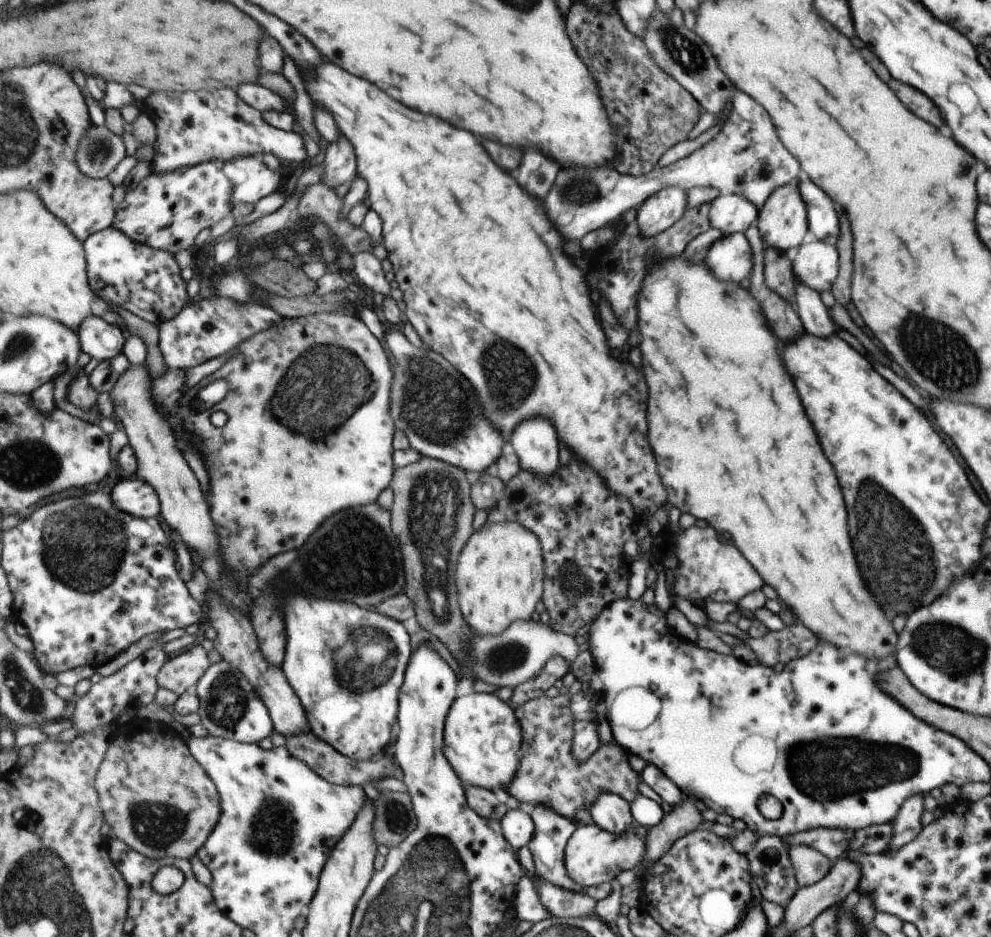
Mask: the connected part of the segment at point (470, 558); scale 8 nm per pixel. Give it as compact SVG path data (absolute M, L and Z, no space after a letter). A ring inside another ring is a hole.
M485 522L480 529L472 530L471 536L467 538L467 542L463 544L463 548L461 548L457 556L454 574L457 604L459 606L461 616L463 616L463 620L467 622L472 632L479 634L479 636L495 636L495 634L503 633L513 621L530 620L529 616L533 614L533 610L535 610L535 604L537 604L537 602L539 602L539 598L542 597L541 580L544 580L544 562L541 562L539 545L539 539L536 537L536 535L517 522Z

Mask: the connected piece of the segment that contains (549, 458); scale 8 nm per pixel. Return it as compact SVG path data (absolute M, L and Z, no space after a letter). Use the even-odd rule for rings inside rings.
M529 418L529 422L521 422L521 428L517 428L507 440L517 456L521 470L529 471L541 478L551 478L553 474L557 474L559 442L557 442L557 432L549 420Z

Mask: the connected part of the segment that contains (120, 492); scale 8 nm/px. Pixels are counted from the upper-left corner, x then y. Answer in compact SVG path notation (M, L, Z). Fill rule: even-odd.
M135 476L122 478L115 484L111 493L116 506L138 517L159 517L162 504L157 490L149 481Z

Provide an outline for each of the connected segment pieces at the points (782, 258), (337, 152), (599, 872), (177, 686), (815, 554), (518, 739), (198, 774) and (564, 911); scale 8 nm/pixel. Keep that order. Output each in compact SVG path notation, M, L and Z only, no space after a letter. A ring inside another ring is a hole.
M765 247L762 273L767 288L792 303L795 293L795 275L792 272L790 253Z
M339 134L337 142L329 143L323 161L324 171L322 181L331 188L339 188L341 184L349 182L353 172L355 172L355 162L353 162L353 152L349 146L349 140Z
M591 822L575 828L564 848L564 868L570 880L579 884L584 890L609 881L622 870L634 869L643 860L646 840L634 833L636 825L625 830L623 834L609 834Z
M197 645L189 651L169 658L158 674L159 686L178 695L194 690L212 665L207 651L203 646Z
M679 255L677 258L667 258L661 264L653 264L653 270L649 270L649 274L645 274L641 282L635 308L637 308L637 330L641 336L639 342L641 362L643 362L643 370L649 372L645 374L645 382L649 382L649 442L653 442L657 470L668 492L669 502L666 502L666 506L668 508L673 506L680 514L691 514L697 520L707 522L709 527L718 530L719 533L728 532L731 544L752 563L765 584L775 590L777 600L792 612L797 622L809 626L819 641L833 643L833 646L840 647L841 650L848 650L869 660L881 660L893 655L896 652L899 636L895 636L891 624L887 622L879 606L871 604L873 598L863 588L863 580L859 576L853 550L849 544L845 508L841 500L841 490L837 486L837 478L833 474L833 468L821 454L815 432L803 414L795 386L785 374L785 368L777 354L777 342L767 322L763 320L759 304L747 292L743 290L737 292L734 284L717 282L716 276L713 276L705 263L690 263L688 259L681 258Z
M460 693L455 702L452 702L451 708L448 710L447 718L444 721L443 730L443 742L444 742L444 756L448 759L452 769L460 777L460 782L463 785L471 785L474 787L484 788L485 790L504 789L505 786L509 786L509 782L516 777L516 773L519 770L520 758L518 756L522 745L523 734L520 730L519 720L516 718L515 710L508 702L502 702L497 698L495 693Z
M136 718L131 723L131 732L128 736L117 736L117 739L110 743L108 753L105 754L105 760L99 766L97 772L96 787L98 793L101 794L101 808L105 811L105 822L112 828L114 836L119 840L123 840L133 850L152 859L173 857L191 860L201 850L203 844L207 842L207 838L213 834L213 830L215 830L215 826L217 826L217 822L221 818L221 798L219 798L219 792L217 792L216 782L213 782L207 776L203 766L195 760L188 743L180 737L176 730L171 725L165 725L157 721L153 722L144 718Z
M535 874L530 877L541 906L551 914L551 917L581 918L581 916L593 914L596 902L585 892L575 894L575 892L563 890L559 886L553 886L553 884L537 878Z

